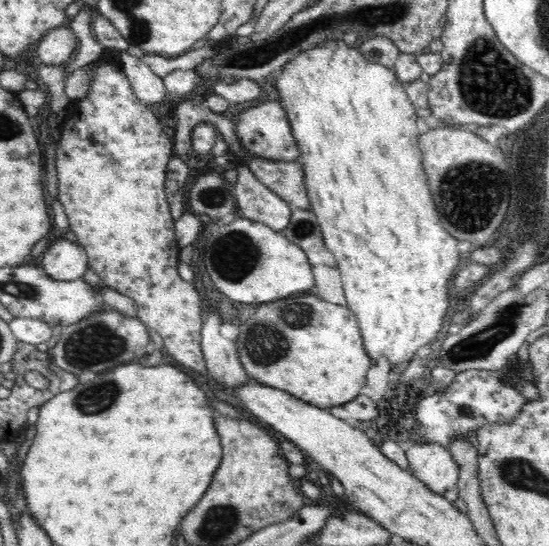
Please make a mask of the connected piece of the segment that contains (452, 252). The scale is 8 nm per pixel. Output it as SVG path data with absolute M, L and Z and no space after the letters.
M342 39L337 41L323 41L309 51L299 51L295 57L289 59L284 67L279 71L281 76L276 81L276 89L280 91L279 102L287 112L291 132L297 140L300 157L297 161L301 162L303 172L305 172L305 187L309 198L310 209L317 216L323 241L329 251L335 256L337 268L342 278L345 305L356 316L356 321L361 336L363 337L364 349L367 349L369 358L377 361L379 358L386 359L390 366L397 371L397 363L411 363L417 356L420 348L431 345L433 341L439 339L439 333L443 332L443 327L449 321L449 314L454 311L454 306L450 300L449 287L452 280L462 265L461 253L457 247L457 239L454 238L441 224L437 206L433 202L433 196L429 192L425 168L421 162L421 150L419 150L419 131L417 130L416 107L411 103L409 94L405 91L404 84L400 81L394 70L379 63L371 63L365 56L353 46L349 46Z

